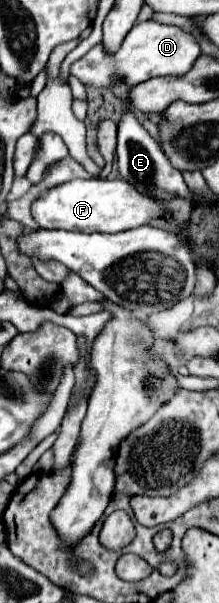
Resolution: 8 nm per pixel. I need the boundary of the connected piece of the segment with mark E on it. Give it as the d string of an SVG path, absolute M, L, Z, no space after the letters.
M114 77L110 91L114 93L116 99L122 101L124 105L124 113L120 117L118 123L118 147L116 147L116 157L118 157L118 171L122 175L122 179L126 179L128 183L132 183L134 187L138 187L140 191L150 191L154 193L158 199L168 201L172 193L180 193L186 199L190 199L188 187L182 179L182 173L176 171L176 167L170 163L170 159L164 155L160 143L156 139L150 137L150 133L142 127L142 123L138 121L132 105L130 105L130 85L124 83L122 77Z

